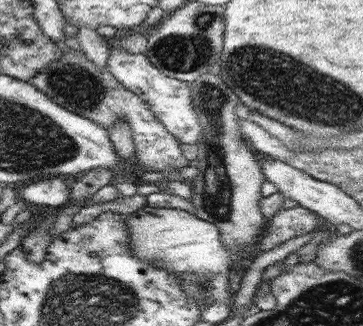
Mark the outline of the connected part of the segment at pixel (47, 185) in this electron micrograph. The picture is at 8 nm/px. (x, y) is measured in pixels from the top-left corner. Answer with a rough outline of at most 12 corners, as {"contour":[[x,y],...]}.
{"contour":[[58,176],[26,185],[21,197],[53,208],[71,199]]}

